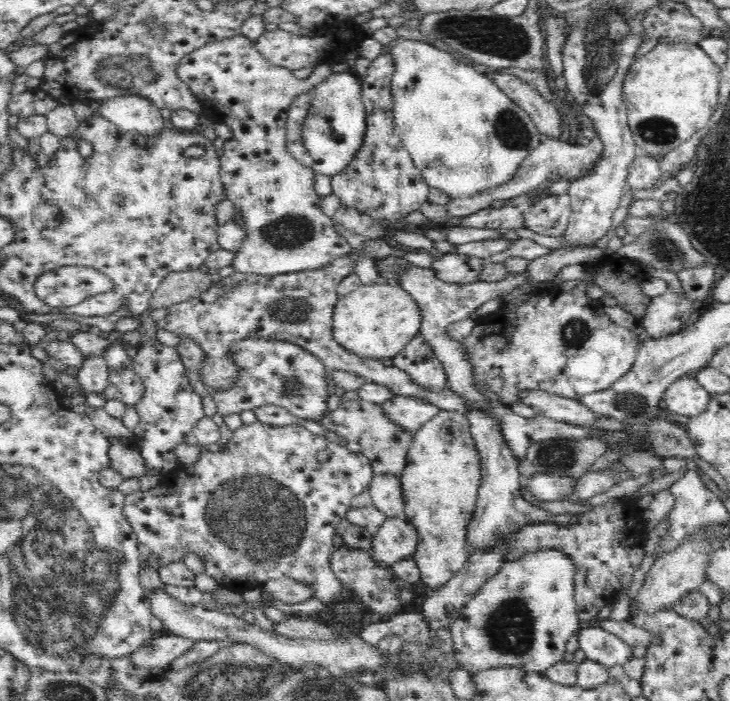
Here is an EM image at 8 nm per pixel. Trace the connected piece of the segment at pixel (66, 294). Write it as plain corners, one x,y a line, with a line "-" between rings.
82,265
58,267
43,274
36,283
36,294
53,307
64,308
115,287
103,272

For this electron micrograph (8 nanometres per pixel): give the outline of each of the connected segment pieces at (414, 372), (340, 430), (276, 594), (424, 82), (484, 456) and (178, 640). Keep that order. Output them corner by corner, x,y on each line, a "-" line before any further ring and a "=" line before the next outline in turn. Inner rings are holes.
420,330
406,343
404,350
396,354
393,364
430,390
440,390
446,385
444,366
=
343,398
340,407
324,414
320,419
320,423
326,430
334,431
339,437
342,436
342,438
346,438
346,447
348,450
354,453
358,451
365,454
372,461
374,474
382,474
382,472
385,472
386,474
399,476
400,472
402,472
402,468
406,466
405,458
408,446
410,446
410,442
412,442
412,433
402,431
398,425
392,425
392,423
382,415
379,404
366,402
360,398
354,401
345,400
=
283,577
268,580
262,590
270,593
273,599
283,603
299,604
316,596
314,587
294,578
=
406,39
394,41
395,69
390,86
393,103
394,133
411,155
414,165
430,187
436,187
451,198
472,196
490,186
504,184
517,172
519,165
540,142
540,132
532,118
518,107
496,83
476,69
423,42
=
472,411
467,414
470,421
470,432
475,440
479,457
481,458
482,480
478,486
474,512
467,522
464,532
464,549
468,557
476,551
491,551
495,546
501,545
516,534
523,526
543,522
571,527
579,523
579,514
564,512
554,514
536,506
536,503
526,501
522,497
520,485
522,477
518,473
518,461
510,453
498,423
486,415
484,411
=
160,636
134,652
130,656
130,665
136,669
167,669
192,644
192,641
182,636

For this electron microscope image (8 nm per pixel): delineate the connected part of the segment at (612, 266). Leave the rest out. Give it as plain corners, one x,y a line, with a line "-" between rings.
615,253
598,258
594,264
585,264
580,279
588,271
594,273
592,282
614,296
622,310
633,314
638,321
645,317
653,296
643,291
642,283
648,276
640,262

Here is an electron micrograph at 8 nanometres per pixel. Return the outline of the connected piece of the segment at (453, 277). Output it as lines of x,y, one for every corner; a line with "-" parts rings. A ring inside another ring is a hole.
444,253
442,257
434,258
430,268
446,282
474,281
482,268
482,260

